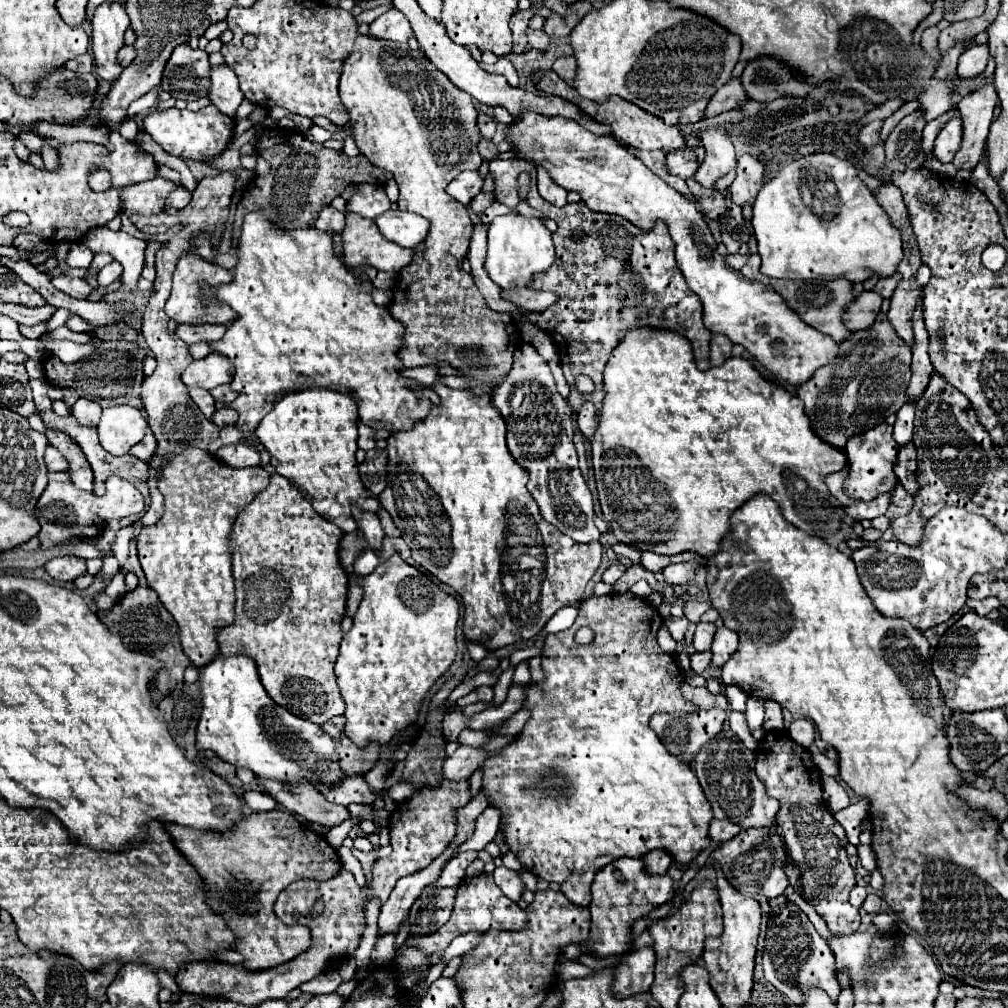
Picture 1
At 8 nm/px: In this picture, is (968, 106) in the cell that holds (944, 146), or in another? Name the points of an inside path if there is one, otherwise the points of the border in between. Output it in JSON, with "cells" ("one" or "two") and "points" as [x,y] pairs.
{"cells":"two","points":[[952,163],[952,160],[954,159],[956,152],[958,152],[959,147],[961,147],[963,136],[963,122],[962,118],[960,118],[958,114]]}

